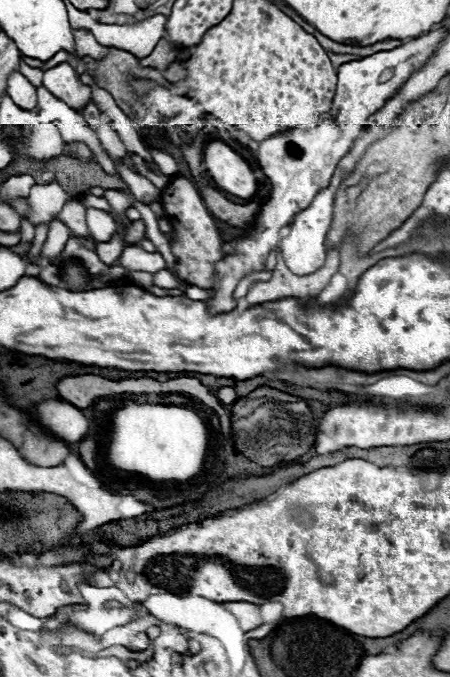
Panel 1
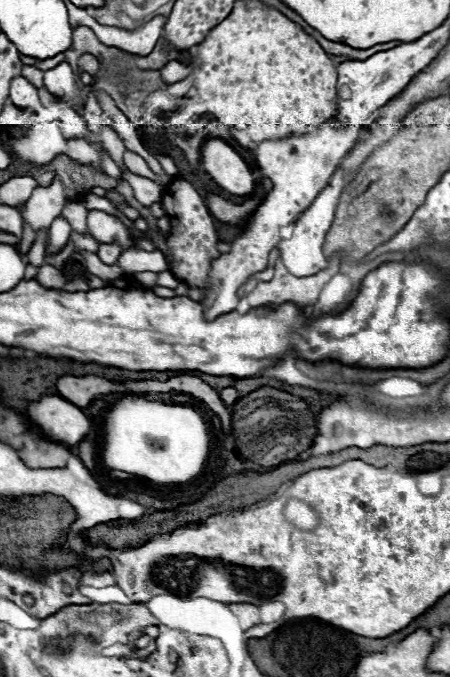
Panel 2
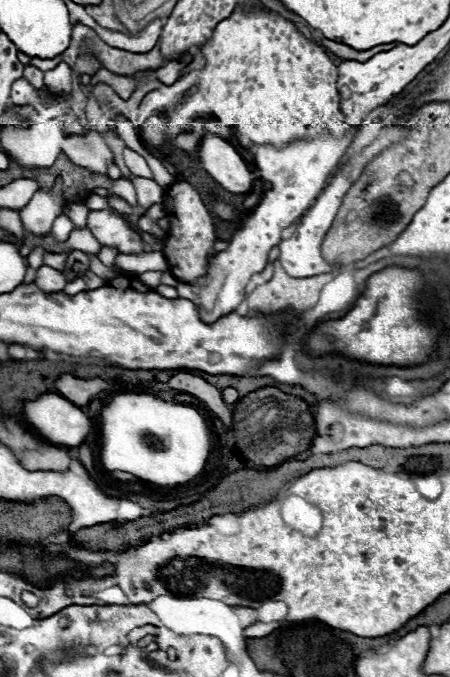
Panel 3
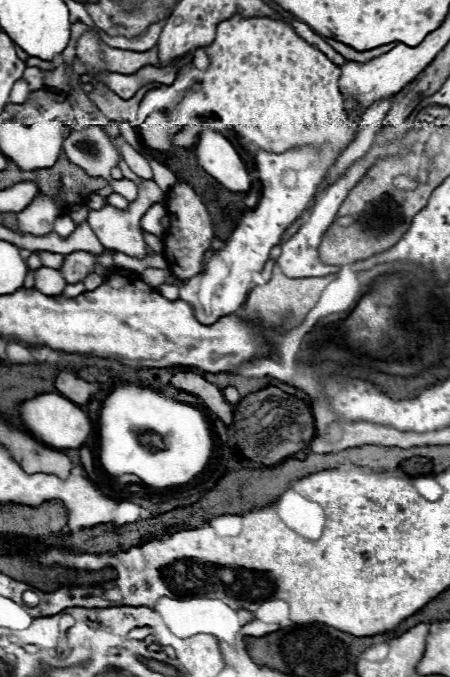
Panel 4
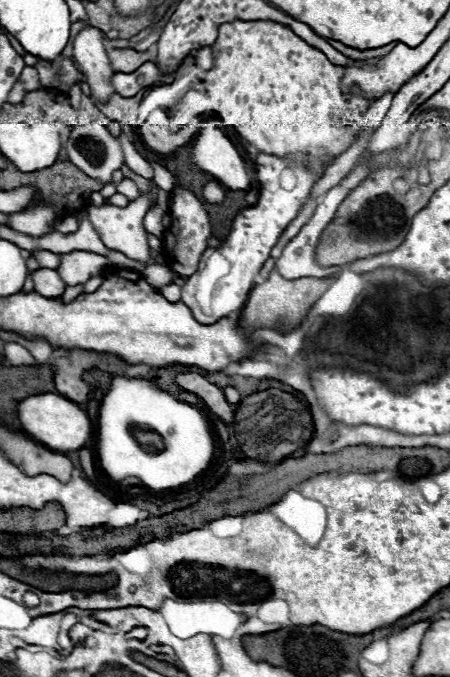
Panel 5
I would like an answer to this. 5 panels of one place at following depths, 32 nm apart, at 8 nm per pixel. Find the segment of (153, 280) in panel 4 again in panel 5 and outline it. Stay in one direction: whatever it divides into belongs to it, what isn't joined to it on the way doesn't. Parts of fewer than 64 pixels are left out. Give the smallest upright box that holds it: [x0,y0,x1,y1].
[142,266,174,288]

